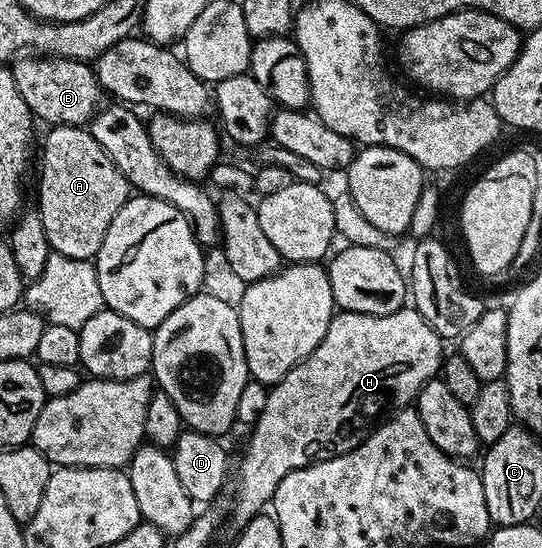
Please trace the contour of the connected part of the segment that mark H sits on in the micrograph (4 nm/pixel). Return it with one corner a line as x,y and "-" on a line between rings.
405,306
399,312
385,316
337,311
326,338
322,338
322,342
306,359
295,364
278,383
267,389
265,409
256,423
251,425
252,437
240,460
240,481
236,484
236,501
232,504
232,512
230,508
230,520
232,516
235,527
245,528
271,505
274,490
278,490
278,482
282,482
286,474
307,464
315,464
318,460
338,458
354,450
389,413
409,407
424,384
441,375
446,355
444,344
442,337
412,306

